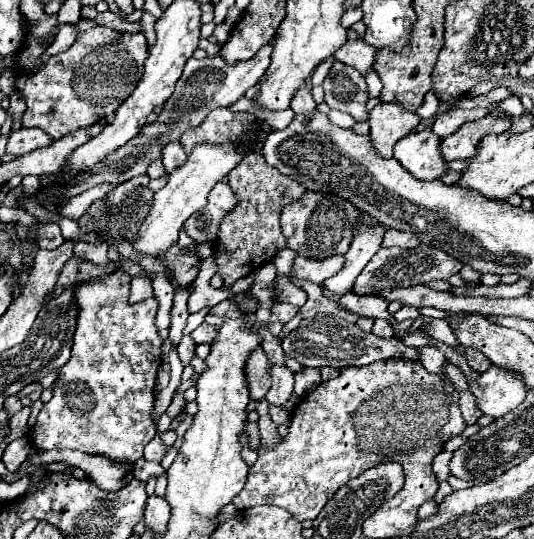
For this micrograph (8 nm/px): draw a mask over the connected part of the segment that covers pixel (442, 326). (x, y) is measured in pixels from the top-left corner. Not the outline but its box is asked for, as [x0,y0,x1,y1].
[422,317,459,348]

